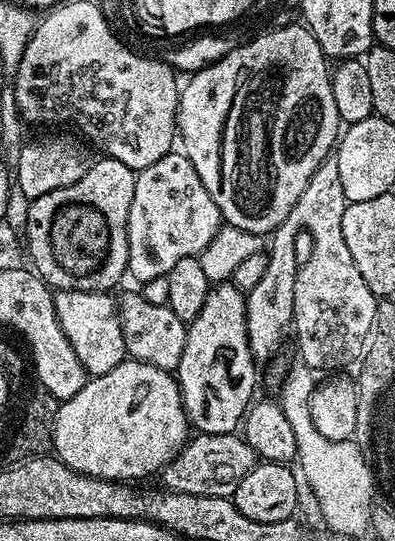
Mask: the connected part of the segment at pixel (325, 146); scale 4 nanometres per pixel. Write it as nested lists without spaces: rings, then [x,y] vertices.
[[[298,22],[291,23],[288,27],[279,27],[276,31],[267,31],[264,35],[259,35],[256,39],[251,39],[248,43],[232,46],[226,57],[218,59],[210,67],[203,67],[190,76],[188,83],[182,84],[179,92],[179,117],[177,120],[177,135],[181,140],[181,151],[187,155],[189,161],[193,163],[193,168],[197,171],[201,182],[208,190],[213,202],[217,205],[222,215],[222,222],[228,227],[245,229],[254,235],[264,237],[270,236],[272,232],[285,221],[289,216],[289,211],[293,209],[301,193],[309,185],[313,173],[321,165],[321,161],[327,159],[336,146],[341,134],[341,120],[337,113],[337,104],[333,102],[333,89],[331,88],[331,71],[329,70],[329,60],[323,54],[321,45],[317,45],[317,37],[313,37],[311,30],[306,25]]]

